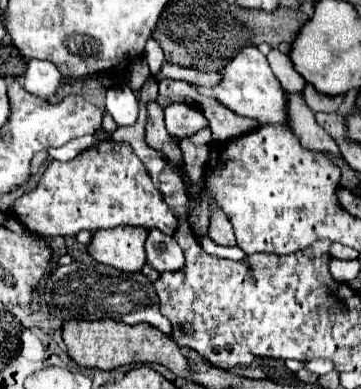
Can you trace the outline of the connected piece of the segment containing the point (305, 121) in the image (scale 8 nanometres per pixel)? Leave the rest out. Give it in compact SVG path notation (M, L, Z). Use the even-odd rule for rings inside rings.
M300 93L288 97L288 109L290 109L290 127L298 135L300 143L306 149L322 151L332 157L342 157L336 141L316 123L314 113L310 107L306 107L304 97Z

